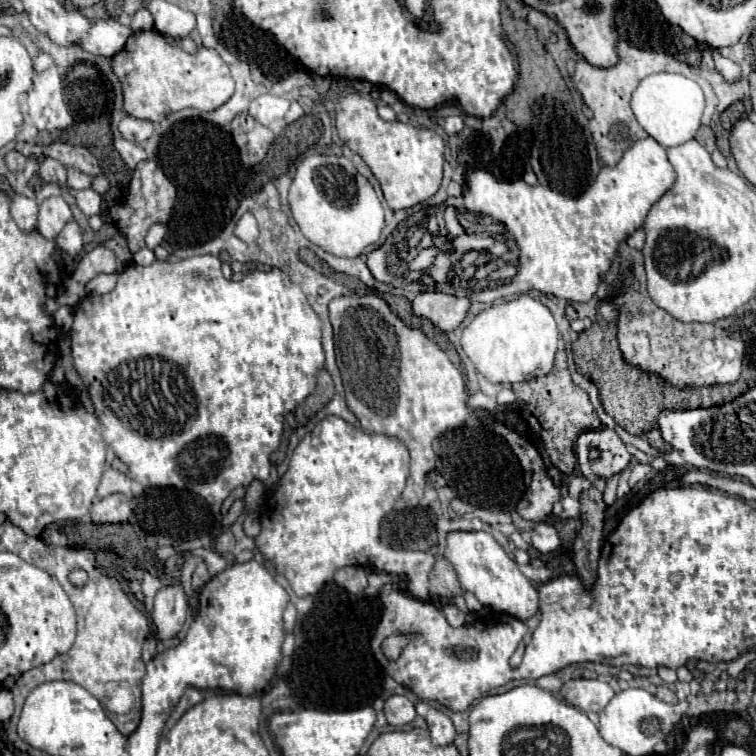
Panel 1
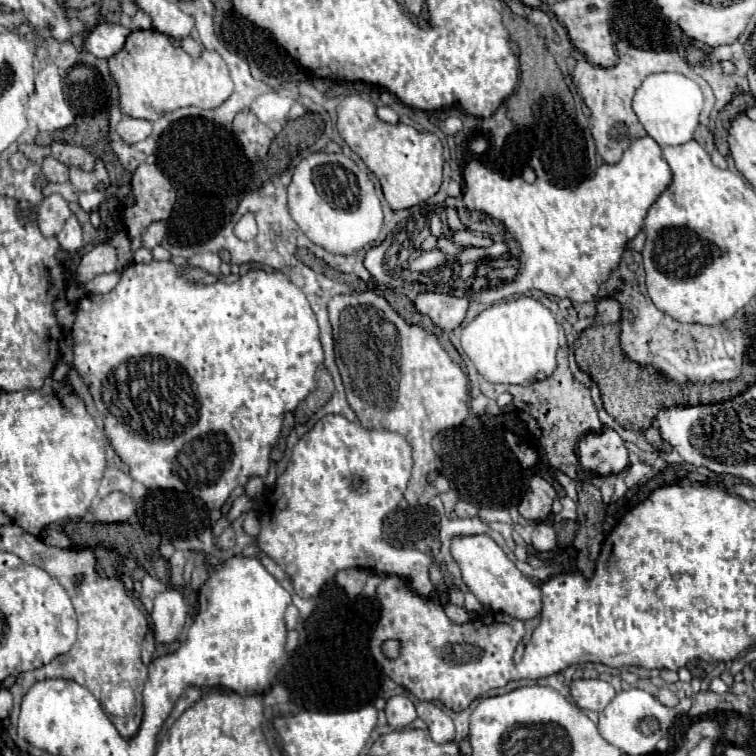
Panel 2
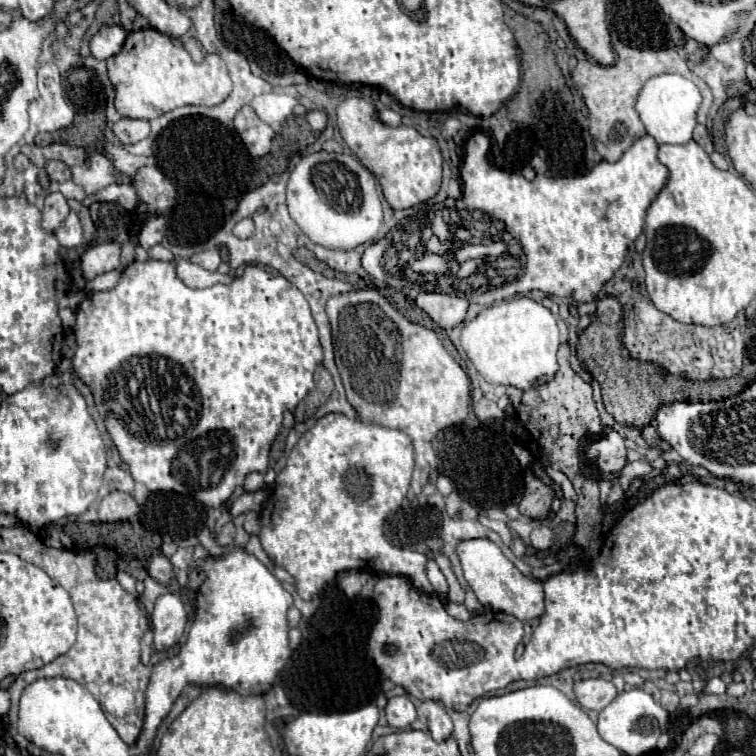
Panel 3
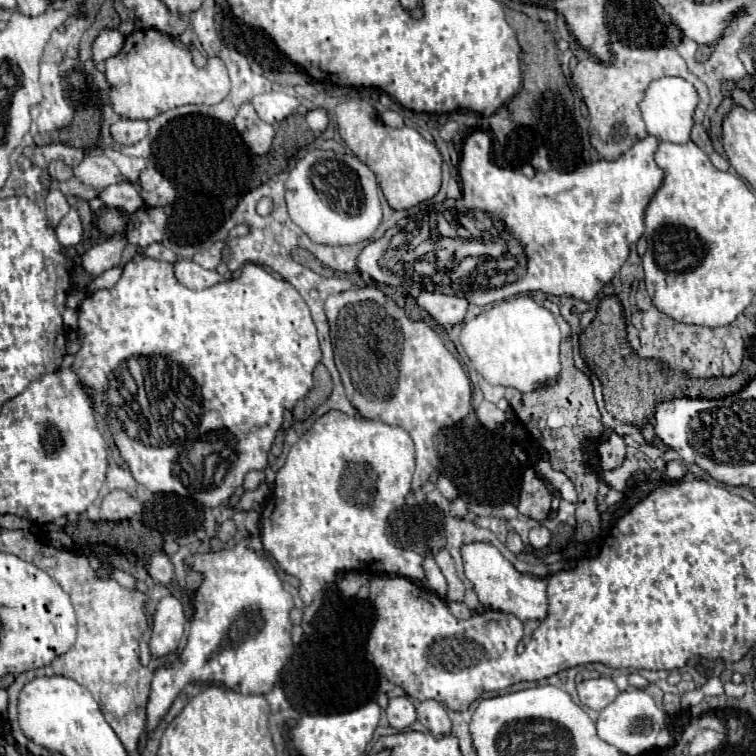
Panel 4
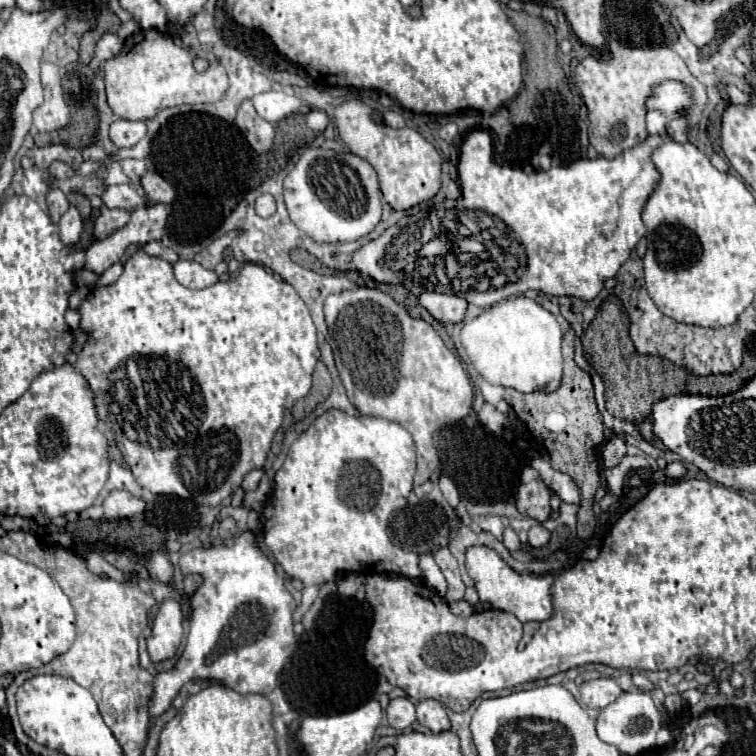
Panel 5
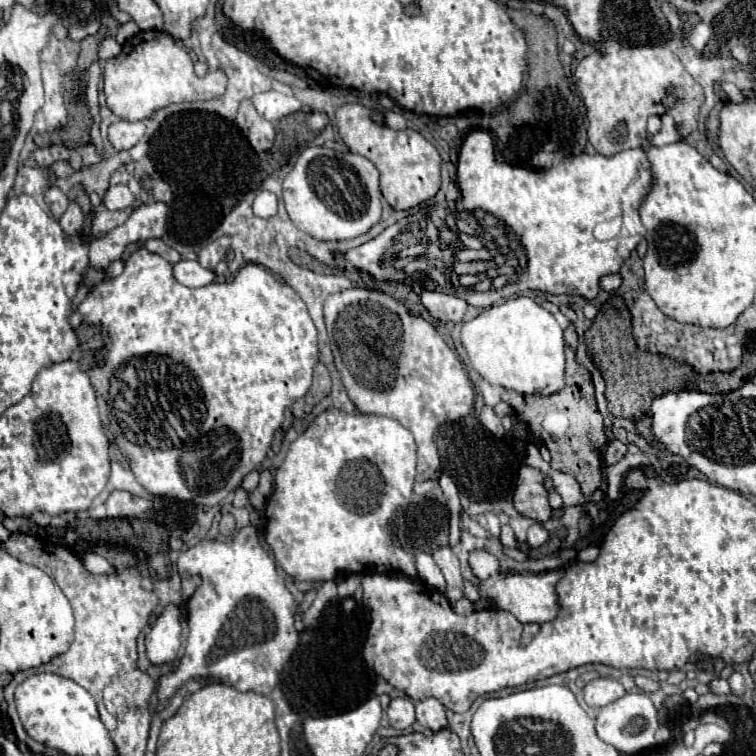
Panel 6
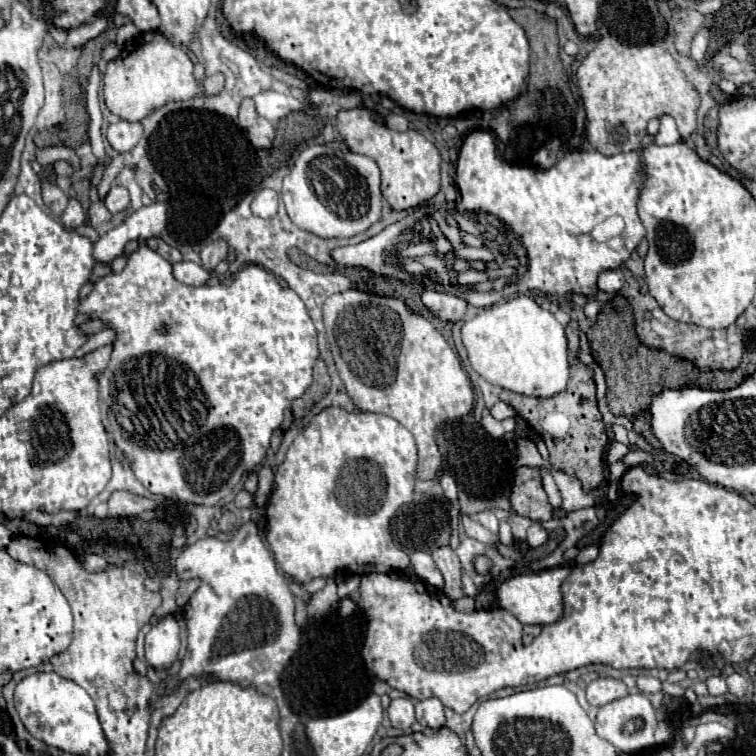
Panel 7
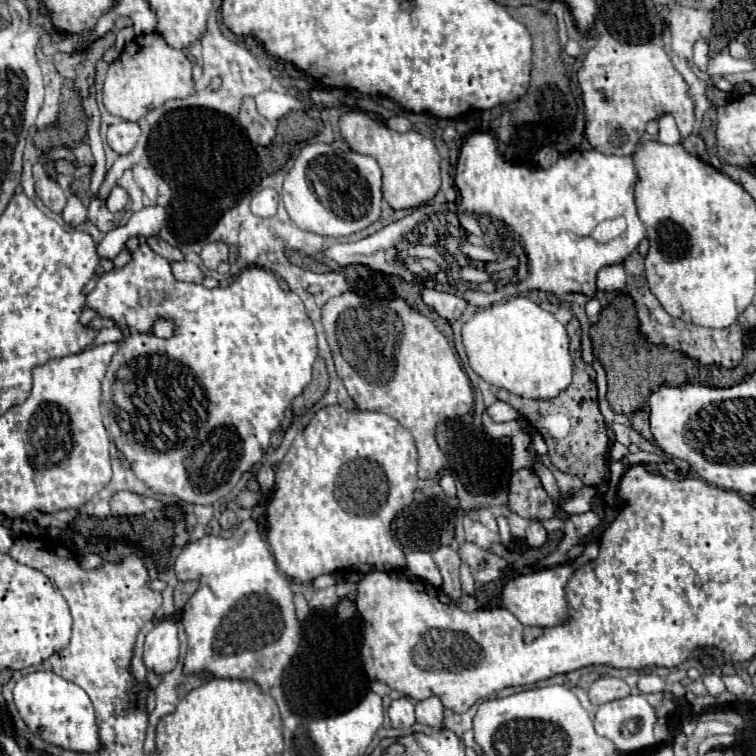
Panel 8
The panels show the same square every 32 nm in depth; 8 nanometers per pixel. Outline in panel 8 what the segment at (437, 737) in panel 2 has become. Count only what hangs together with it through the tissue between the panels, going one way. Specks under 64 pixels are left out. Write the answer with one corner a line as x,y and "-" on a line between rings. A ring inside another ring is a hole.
436,696
416,702
416,720
420,724
430,726
430,728
442,726
442,720
444,720
444,706
442,706
442,702

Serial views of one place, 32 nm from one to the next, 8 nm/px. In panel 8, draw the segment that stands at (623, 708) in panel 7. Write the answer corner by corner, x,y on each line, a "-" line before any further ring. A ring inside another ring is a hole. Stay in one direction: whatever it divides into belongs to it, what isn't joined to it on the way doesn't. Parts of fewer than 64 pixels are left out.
630,694
620,700
612,700
608,704
602,704
596,712
596,732
604,738
608,738
620,752
636,752
648,746
654,746
654,724
656,724
656,714
654,708
648,704
644,694

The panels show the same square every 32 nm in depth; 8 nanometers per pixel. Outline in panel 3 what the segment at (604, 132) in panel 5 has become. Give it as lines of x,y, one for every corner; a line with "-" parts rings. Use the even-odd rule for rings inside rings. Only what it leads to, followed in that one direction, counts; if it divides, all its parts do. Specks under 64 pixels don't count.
618,42
616,54
618,58
614,66
602,66
584,58
576,64
572,72
572,82
582,92
584,102
590,110
590,134
594,138
594,146
602,156
602,160
606,162
620,160
620,156
638,138
646,134
634,110
636,92
640,92
640,88
644,86
644,80
648,80
648,76
656,76
656,72
688,72
686,60
674,48
670,50
630,48

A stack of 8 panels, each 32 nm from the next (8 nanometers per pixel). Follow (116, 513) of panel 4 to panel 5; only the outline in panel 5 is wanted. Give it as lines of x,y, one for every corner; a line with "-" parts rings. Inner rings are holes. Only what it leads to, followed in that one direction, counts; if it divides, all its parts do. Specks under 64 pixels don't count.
112,490
104,500
104,518
116,520
116,518
132,518
134,514
144,512
146,504
144,500
128,494
126,490

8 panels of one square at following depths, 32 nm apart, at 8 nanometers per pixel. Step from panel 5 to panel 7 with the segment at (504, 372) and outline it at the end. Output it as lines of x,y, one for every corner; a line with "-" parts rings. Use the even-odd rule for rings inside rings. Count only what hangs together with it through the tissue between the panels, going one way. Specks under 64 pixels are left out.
516,296
484,308
476,318
464,322
462,342
470,366
494,386
524,396
548,398
562,392
568,384
568,342
564,328
554,314
540,308
528,296

